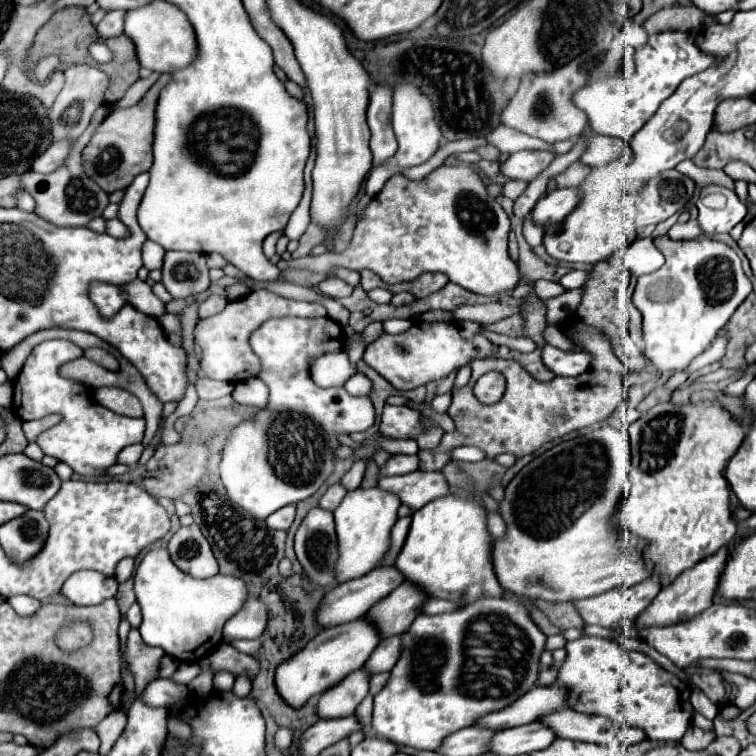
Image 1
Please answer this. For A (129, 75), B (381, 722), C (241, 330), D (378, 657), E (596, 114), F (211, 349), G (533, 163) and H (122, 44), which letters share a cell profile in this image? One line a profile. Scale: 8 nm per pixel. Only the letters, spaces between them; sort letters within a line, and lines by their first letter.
A H
B
C F
D
E
G

